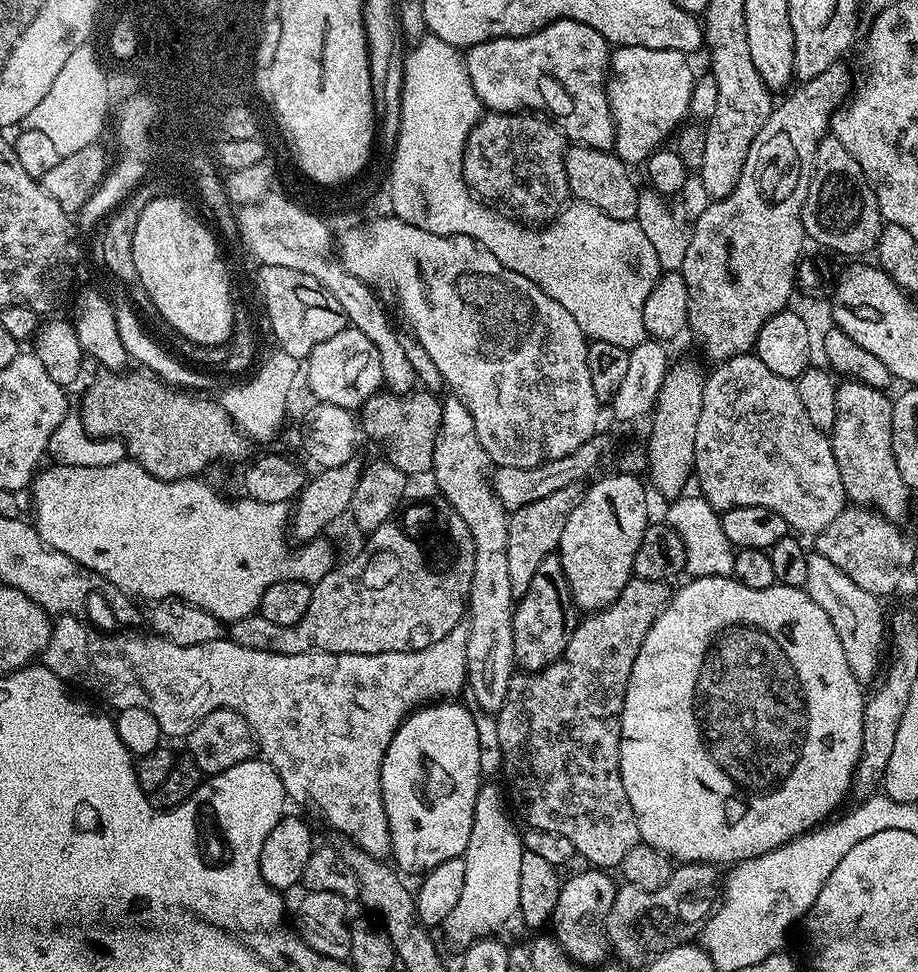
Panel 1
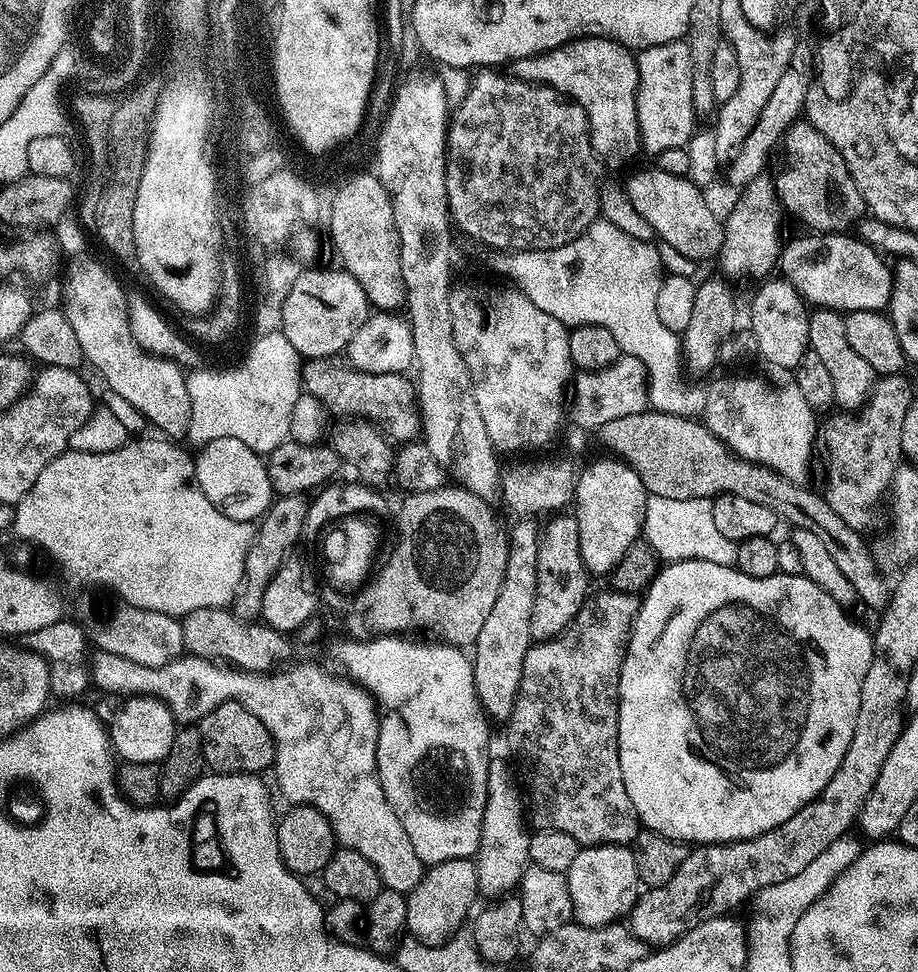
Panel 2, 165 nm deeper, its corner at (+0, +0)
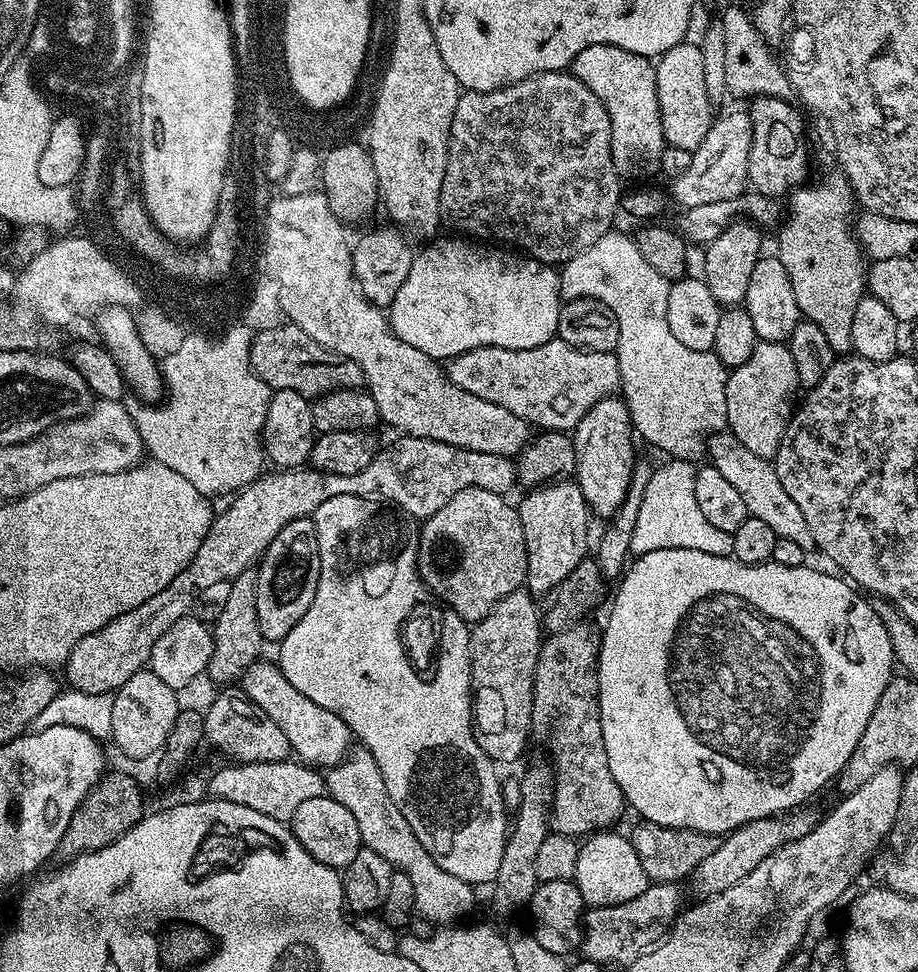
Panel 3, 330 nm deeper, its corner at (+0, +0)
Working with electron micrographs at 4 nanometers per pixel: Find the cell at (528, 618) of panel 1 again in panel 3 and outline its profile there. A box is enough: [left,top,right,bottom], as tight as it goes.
[518,478,590,598]

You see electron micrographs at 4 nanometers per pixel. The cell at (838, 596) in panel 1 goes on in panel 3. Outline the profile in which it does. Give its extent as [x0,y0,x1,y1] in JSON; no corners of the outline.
[706,430,813,550]

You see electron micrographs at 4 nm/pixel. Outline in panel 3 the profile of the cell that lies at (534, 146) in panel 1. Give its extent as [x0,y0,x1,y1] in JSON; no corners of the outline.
[440,71,622,266]

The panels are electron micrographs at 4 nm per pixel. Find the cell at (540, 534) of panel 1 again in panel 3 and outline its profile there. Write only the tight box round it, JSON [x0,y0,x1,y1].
[470,587,542,766]

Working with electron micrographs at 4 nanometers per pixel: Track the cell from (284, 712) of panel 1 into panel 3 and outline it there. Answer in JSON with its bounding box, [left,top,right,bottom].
[326,746,476,926]

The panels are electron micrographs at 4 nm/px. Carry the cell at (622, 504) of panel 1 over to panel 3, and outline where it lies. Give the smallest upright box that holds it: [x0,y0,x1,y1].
[574,395,634,518]

